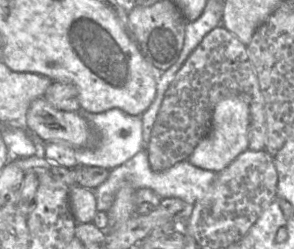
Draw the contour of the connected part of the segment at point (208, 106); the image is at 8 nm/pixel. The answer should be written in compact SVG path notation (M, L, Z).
M220 25L210 31L186 59L165 92L147 147L153 171L164 171L187 160L197 144L208 134L215 105L222 99L237 97L249 106L248 150L265 149L266 120L264 98L247 46Z

